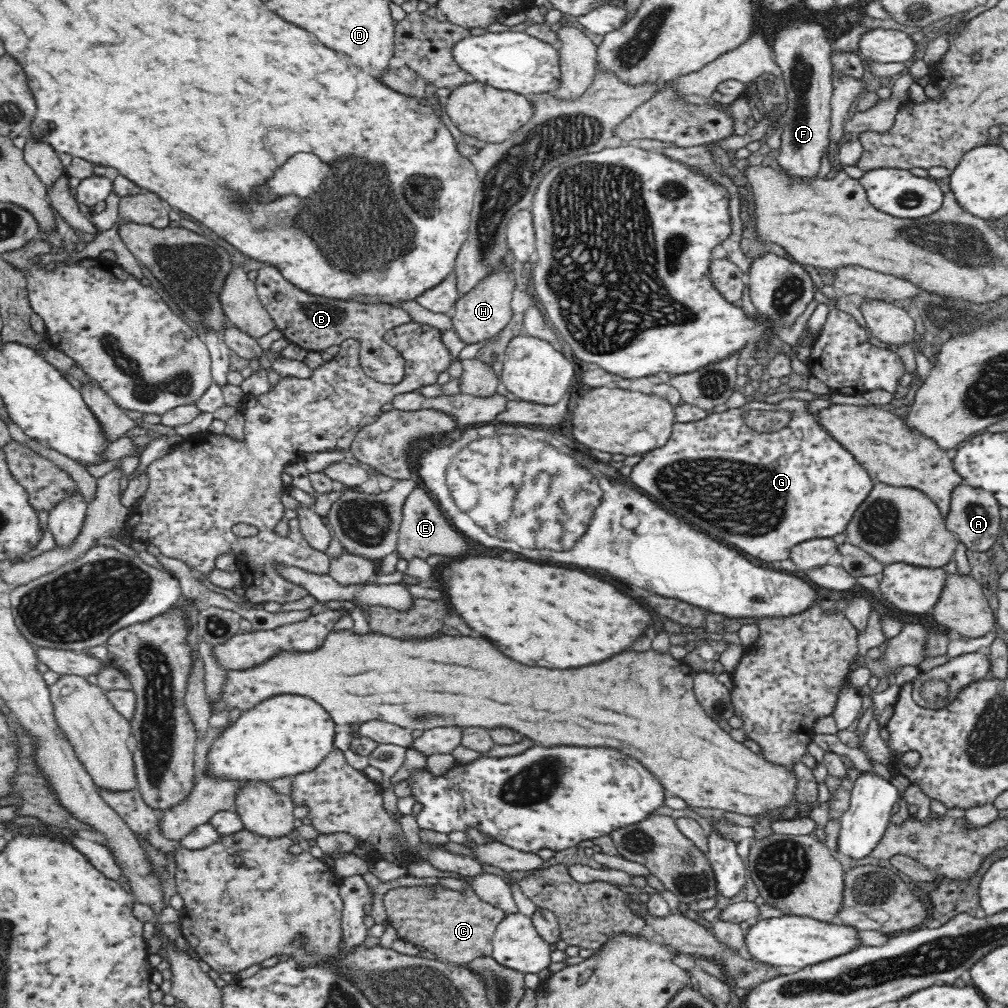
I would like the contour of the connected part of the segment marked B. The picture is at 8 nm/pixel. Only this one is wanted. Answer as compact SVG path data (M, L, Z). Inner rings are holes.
M271 264L258 271L255 288L276 327L290 343L307 351L320 351L328 346L338 346L342 341L356 339L361 367L371 379L385 385L395 385L405 377L404 357L385 341L385 334L396 326L412 321L413 317L408 311L386 302L340 300L308 294L284 279L280 270Z

